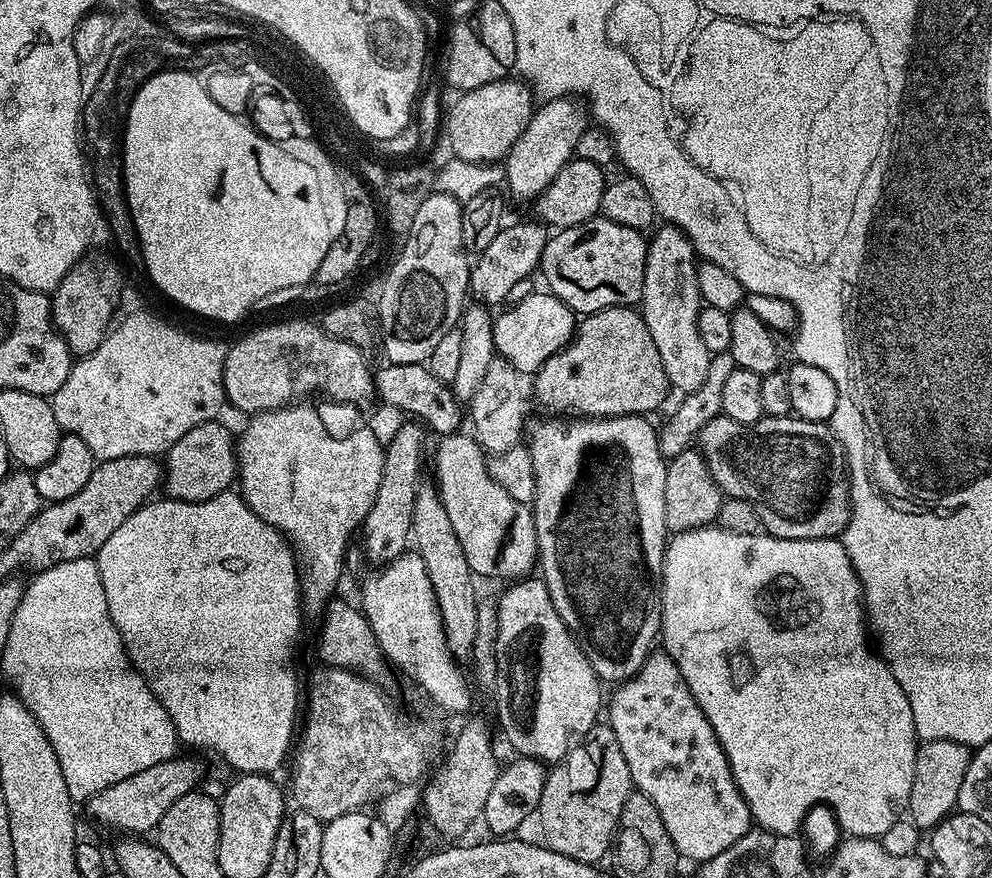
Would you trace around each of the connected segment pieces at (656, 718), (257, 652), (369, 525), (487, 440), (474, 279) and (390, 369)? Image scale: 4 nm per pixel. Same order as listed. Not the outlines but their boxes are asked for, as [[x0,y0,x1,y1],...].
[[606,651,754,862],[94,491,302,774],[360,421,425,566],[468,356,530,455],[470,220,549,306],[374,363,461,437]]

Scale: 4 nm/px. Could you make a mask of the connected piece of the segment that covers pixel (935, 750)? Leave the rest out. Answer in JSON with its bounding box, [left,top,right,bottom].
[906,740,972,830]

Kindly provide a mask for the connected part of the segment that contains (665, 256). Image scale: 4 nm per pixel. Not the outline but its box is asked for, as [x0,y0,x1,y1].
[638,226,713,394]

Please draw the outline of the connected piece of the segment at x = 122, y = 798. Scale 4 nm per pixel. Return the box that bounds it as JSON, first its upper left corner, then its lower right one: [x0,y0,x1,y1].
[86,754,205,834]

